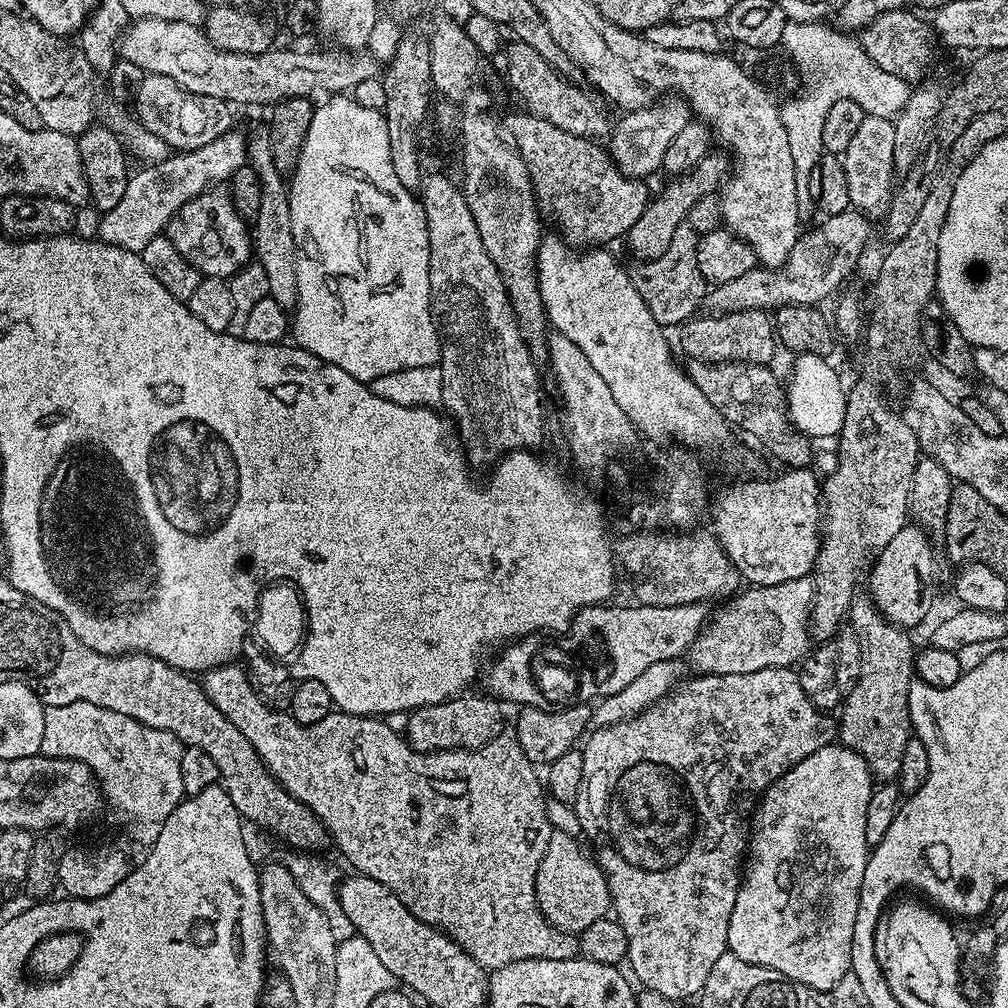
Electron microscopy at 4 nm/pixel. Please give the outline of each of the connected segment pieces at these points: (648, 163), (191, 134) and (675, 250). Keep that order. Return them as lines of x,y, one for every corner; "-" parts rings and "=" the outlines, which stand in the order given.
656,102
647,108
639,108
633,112
624,112
621,120
615,121
614,129
608,138
608,149
620,172
628,177
647,179
657,169
660,170
666,158
666,150
670,150
670,142
682,134
682,130
690,123
691,109
676,104
=
145,75
142,83
136,88
135,104
135,119
139,120
146,130
150,130
150,134
158,134
158,138
165,140
172,150
201,148
234,128
233,109
227,100
194,94
178,86
174,78
=
682,223
674,230
674,238
670,238
670,246
656,260
644,260
637,272
631,273
636,283
638,294
642,294
642,302
654,314
654,318
665,326
683,325
684,321
693,319
701,311
708,295
710,285
705,280
702,270
698,270
698,242
700,236
688,223

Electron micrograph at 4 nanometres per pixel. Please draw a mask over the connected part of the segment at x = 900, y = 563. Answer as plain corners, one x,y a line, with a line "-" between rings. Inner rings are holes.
906,526
890,538
890,542
876,557
866,576
866,588
877,610
892,624
909,629
928,613
931,602
938,596
936,566
932,562
934,545
928,533
919,526

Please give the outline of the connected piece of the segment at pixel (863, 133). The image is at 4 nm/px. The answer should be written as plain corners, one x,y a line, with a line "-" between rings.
864,115
862,126
854,133
850,146
842,153
846,170
846,186
850,186
850,205
868,217
877,218
887,213
894,195
894,180
897,175
894,162
894,146
890,137
894,134
894,123
886,117

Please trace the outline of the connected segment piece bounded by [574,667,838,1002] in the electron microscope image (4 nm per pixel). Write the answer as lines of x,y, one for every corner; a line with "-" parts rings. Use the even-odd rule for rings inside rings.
795,667
754,670
754,674
698,674
692,679
694,680
685,679
679,687
662,697
657,704
651,704
645,712
639,712
629,720
605,728
596,728
587,737
588,745
586,740
582,748
584,784
580,788
580,797
574,801
583,839
596,847
594,859
608,879
608,895
614,919
622,926
622,930
626,930
626,964
627,967
632,967
631,975
637,981
640,979
647,991
657,992
677,1002
688,1000
691,996
692,999
699,997
700,991
706,986
706,978
710,978
710,969
714,967
714,962
718,962
718,958
722,958
722,954
728,951
730,914
734,914
734,902
742,883
742,861
750,844
750,817
760,797
781,774
798,766
802,758
810,758
814,750
822,750
822,746
833,743
838,736
837,721
829,713
814,706
810,698
806,698
800,673

